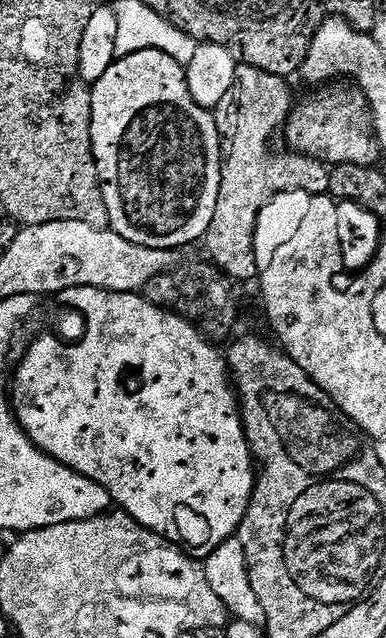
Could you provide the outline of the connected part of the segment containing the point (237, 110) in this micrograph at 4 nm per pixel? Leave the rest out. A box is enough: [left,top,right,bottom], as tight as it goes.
[204,64,327,281]

